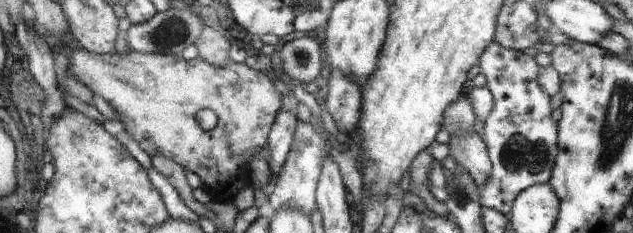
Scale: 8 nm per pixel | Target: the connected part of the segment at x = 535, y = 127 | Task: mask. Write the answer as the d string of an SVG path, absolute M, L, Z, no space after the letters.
M495 40L481 56L478 66L488 79L486 87L492 94L493 106L483 121L483 142L491 172L485 184L475 184L475 192L482 208L510 216L513 204L523 191L550 181L559 152L558 120L552 120L550 96L536 80L539 66L523 51L506 49Z

